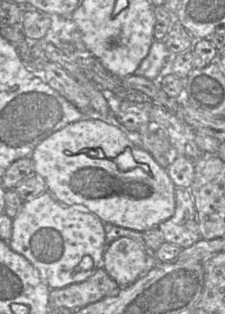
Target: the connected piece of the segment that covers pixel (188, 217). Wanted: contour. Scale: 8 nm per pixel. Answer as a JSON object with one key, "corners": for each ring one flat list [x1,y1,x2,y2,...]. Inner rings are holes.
{"corners":[[175,189,175,212,173,216,158,225,166,242,190,247,200,239,197,211,190,189]]}

